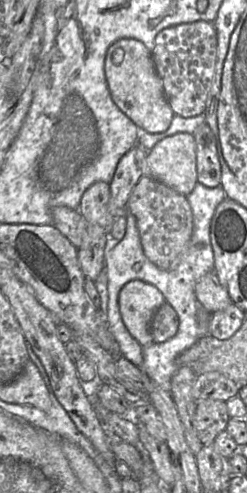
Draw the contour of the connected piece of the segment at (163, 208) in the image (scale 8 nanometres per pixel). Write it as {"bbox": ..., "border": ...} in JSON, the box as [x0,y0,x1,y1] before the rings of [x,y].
{"bbox":[126,174,193,270],"border":[[[146,174],[133,188],[126,208],[136,219],[146,257],[163,270],[173,269],[179,263],[193,230],[193,216],[187,196]]]}

